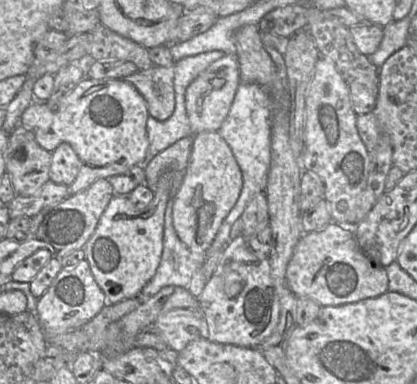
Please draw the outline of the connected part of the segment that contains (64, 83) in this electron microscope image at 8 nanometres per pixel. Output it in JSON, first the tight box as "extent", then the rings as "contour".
{"extent":[46,54,94,110],"contour":[[[86,54],[61,68],[54,75],[53,92],[46,102],[52,110],[57,110],[59,102],[73,92],[79,83],[88,79],[88,72],[94,61],[90,54]]]}

